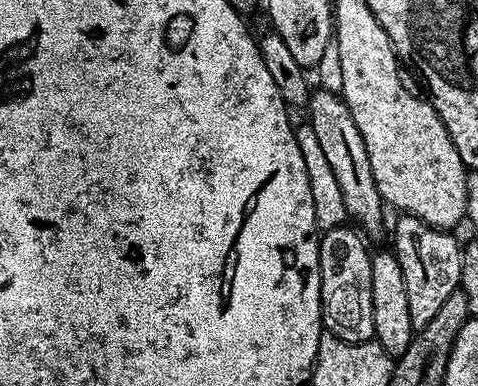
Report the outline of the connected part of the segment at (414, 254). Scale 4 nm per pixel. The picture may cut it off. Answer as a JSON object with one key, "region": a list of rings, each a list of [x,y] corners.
{"region":[[[404,214],[396,217],[397,225],[392,225],[392,251],[403,270],[403,282],[407,282],[407,302],[411,306],[411,322],[414,329],[427,326],[431,318],[443,307],[443,302],[453,292],[458,291],[461,282],[462,245],[457,245],[452,231],[432,228],[414,216]]]}

